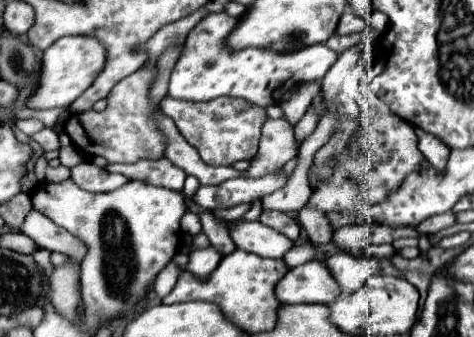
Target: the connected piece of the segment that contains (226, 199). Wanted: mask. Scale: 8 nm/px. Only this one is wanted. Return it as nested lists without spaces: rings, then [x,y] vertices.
[[[280,171],[264,175],[262,179],[230,179],[222,185],[206,187],[200,185],[200,189],[192,195],[192,201],[200,205],[202,209],[220,209],[220,207],[234,207],[238,203],[250,203],[256,197],[264,197],[268,193],[274,193],[276,189],[284,187],[286,179]]]

